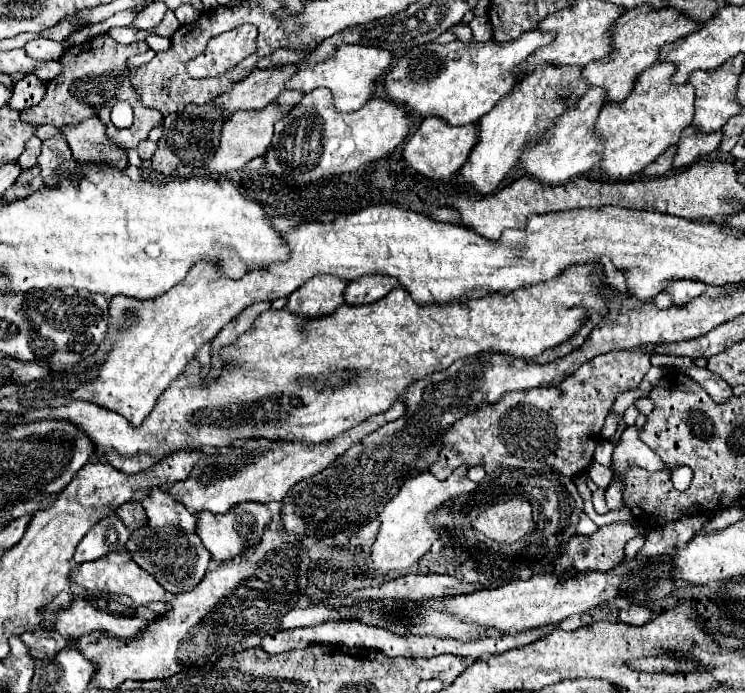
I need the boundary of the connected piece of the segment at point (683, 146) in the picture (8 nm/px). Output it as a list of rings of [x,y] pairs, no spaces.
[[[686,127],[680,135],[678,145],[676,145],[678,151],[676,151],[672,167],[682,169],[682,167],[692,165],[698,157],[710,155],[718,147],[720,141],[722,141],[720,131],[716,131],[716,133],[696,133],[692,127]]]

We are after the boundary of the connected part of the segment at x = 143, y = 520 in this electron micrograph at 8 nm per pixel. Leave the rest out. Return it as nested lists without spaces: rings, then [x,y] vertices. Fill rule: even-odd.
[[[138,501],[120,505],[120,509],[116,509],[116,515],[122,519],[122,523],[124,523],[130,531],[134,531],[134,529],[138,529],[138,527],[144,527],[144,525],[148,523],[148,517],[146,517],[146,513],[144,513],[144,507],[142,507],[142,503],[138,503]]]

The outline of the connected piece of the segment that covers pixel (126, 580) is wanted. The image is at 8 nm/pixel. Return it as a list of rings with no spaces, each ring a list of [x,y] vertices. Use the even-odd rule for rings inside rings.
[[[118,551],[110,553],[108,557],[96,559],[92,563],[84,563],[78,569],[72,571],[72,581],[82,585],[88,591],[108,591],[108,593],[118,593],[118,595],[128,595],[134,603],[138,605],[148,605],[152,601],[162,601],[164,599],[164,587],[154,581],[154,577],[140,569],[136,561],[132,561],[132,555],[128,551]]]

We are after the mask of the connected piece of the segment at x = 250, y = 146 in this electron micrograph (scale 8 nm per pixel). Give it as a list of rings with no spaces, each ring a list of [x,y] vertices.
[[[268,105],[260,111],[238,111],[234,113],[228,121],[224,121],[222,131],[220,131],[220,143],[218,149],[214,153],[214,159],[210,161],[210,171],[218,171],[218,173],[228,173],[228,171],[236,171],[240,167],[244,167],[248,161],[252,161],[254,157],[260,157],[266,153],[266,149],[270,147],[270,139],[272,139],[272,125],[282,119],[290,109],[288,107],[278,107],[278,105]]]

